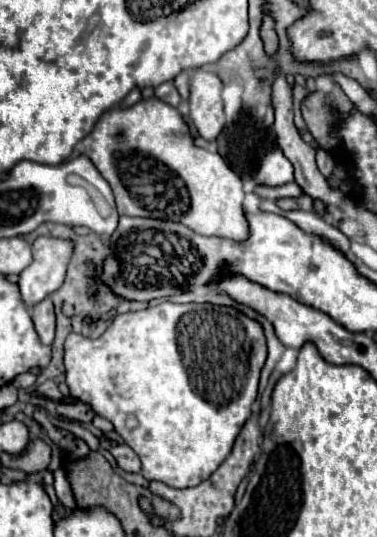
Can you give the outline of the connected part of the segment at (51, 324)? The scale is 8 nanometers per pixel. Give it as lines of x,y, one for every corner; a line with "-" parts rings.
44,298
42,302
38,302
38,306
34,306
32,320
40,336
40,342
46,346
52,346
54,332
56,332
56,316
54,316
54,304
50,298

